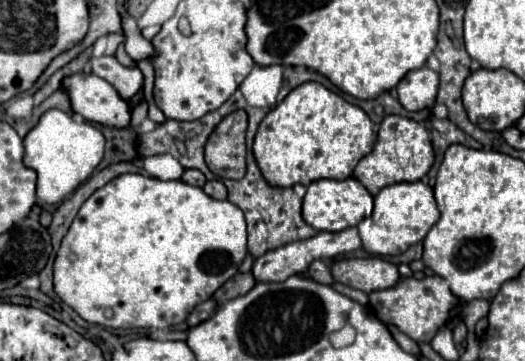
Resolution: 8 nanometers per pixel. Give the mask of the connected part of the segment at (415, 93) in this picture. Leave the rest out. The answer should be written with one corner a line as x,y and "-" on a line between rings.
422,66
420,70
412,70
408,72
400,84
396,86
396,94
400,104
410,110
410,112
418,112
424,108
430,108
436,102
436,94
438,94
438,72
430,70
428,66

